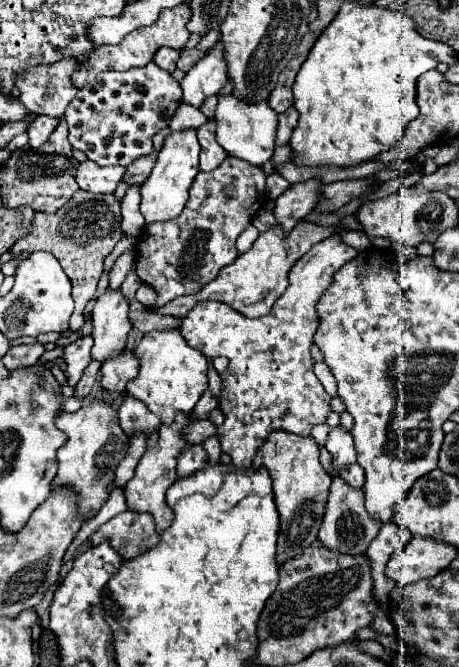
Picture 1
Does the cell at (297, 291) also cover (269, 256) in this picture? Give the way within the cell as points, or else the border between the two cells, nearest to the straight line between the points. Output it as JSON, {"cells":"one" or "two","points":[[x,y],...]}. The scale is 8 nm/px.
{"cells":"two","points":[[248,317],[259,318],[260,316],[267,316],[274,302],[286,291],[288,274],[292,266],[314,244],[326,240]]}

